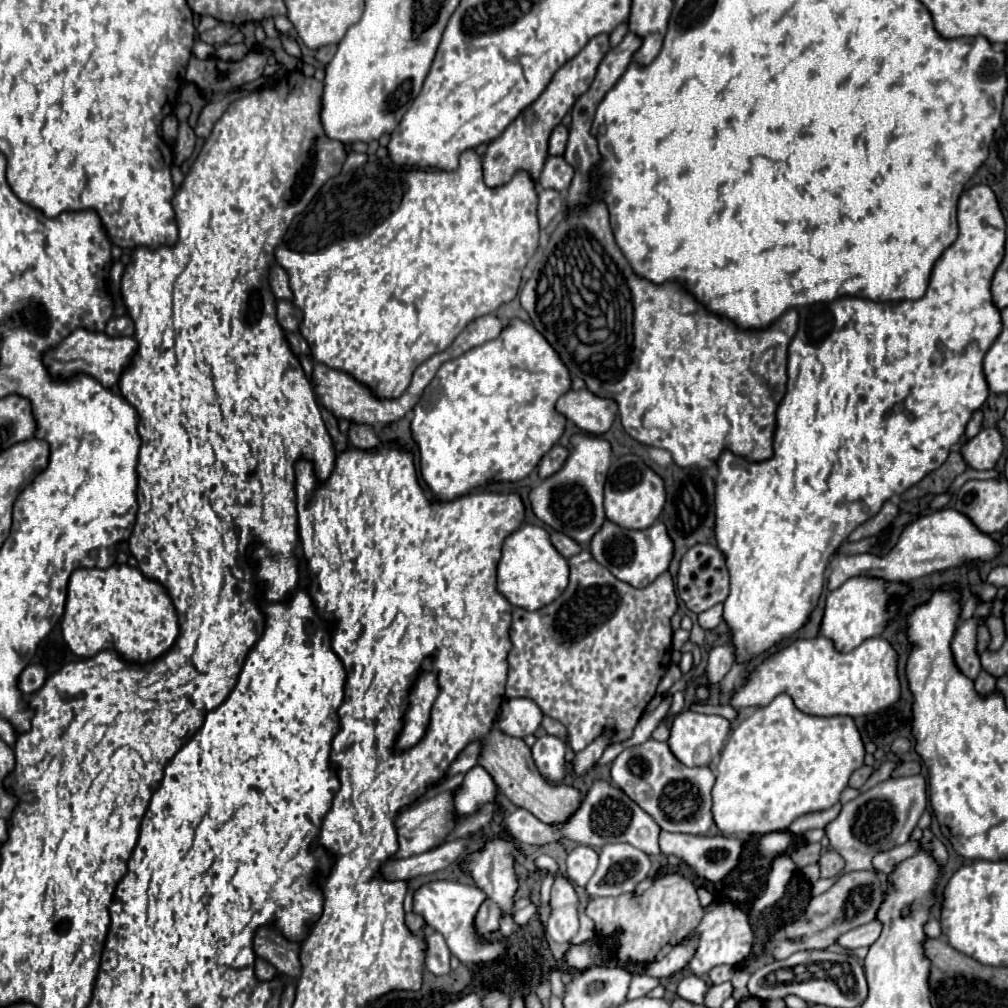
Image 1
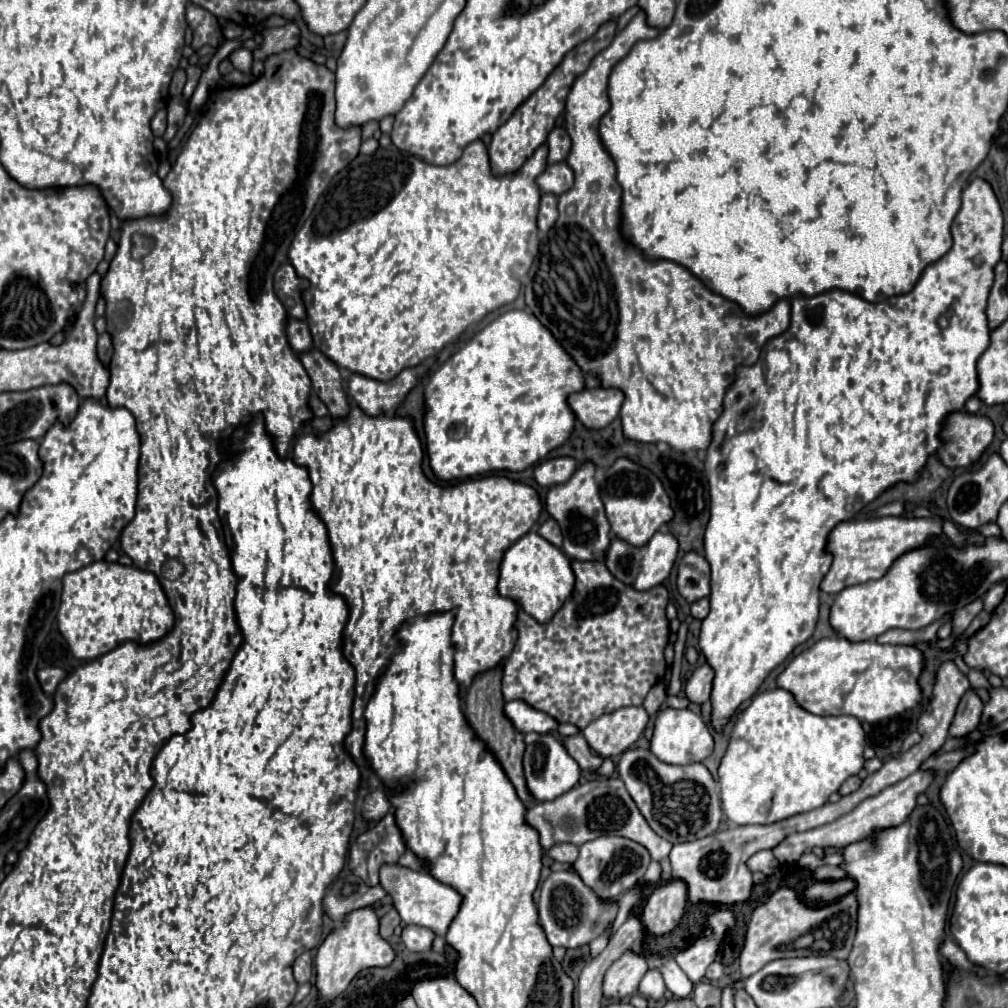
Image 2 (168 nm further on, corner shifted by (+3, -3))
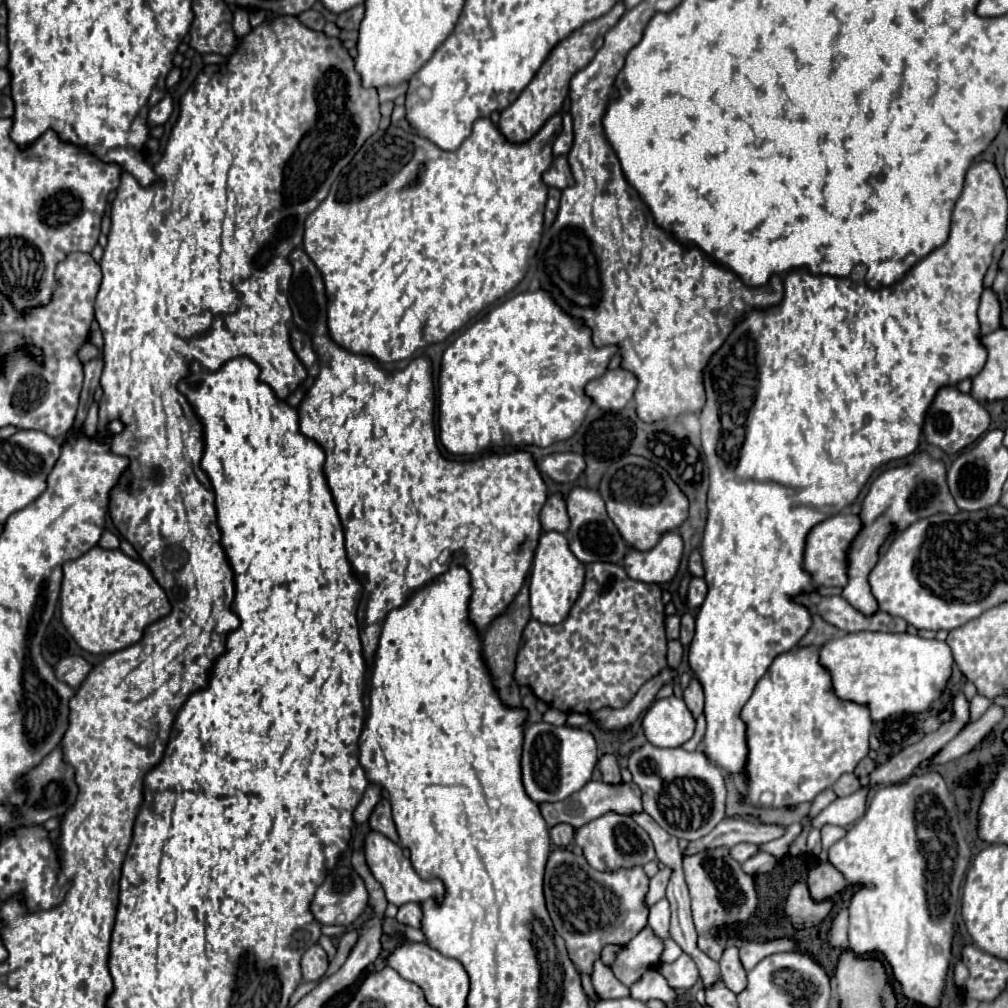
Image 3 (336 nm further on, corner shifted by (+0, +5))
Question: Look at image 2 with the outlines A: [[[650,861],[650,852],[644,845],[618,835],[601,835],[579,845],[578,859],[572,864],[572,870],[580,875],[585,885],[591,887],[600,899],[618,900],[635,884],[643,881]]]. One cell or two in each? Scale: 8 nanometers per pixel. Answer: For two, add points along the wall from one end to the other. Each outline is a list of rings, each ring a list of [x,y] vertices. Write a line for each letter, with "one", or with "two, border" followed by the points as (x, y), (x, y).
A: one

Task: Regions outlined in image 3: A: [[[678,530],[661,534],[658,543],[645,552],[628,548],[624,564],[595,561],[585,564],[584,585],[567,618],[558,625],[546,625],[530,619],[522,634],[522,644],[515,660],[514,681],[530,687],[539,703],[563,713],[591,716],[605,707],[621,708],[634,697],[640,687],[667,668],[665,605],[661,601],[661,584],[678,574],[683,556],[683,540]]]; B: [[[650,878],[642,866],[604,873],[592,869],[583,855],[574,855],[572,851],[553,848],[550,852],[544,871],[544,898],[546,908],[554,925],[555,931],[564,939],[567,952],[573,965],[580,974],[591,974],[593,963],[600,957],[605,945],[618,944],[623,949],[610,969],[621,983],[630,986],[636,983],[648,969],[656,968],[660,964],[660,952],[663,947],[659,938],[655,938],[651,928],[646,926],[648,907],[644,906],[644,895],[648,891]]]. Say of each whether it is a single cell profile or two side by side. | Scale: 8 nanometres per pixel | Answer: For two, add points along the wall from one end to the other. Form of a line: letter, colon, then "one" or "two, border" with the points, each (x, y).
A: two, border (623, 564), (624, 570), (635, 580), (660, 584)
B: two, border (646, 926), (642, 927), (622, 946)

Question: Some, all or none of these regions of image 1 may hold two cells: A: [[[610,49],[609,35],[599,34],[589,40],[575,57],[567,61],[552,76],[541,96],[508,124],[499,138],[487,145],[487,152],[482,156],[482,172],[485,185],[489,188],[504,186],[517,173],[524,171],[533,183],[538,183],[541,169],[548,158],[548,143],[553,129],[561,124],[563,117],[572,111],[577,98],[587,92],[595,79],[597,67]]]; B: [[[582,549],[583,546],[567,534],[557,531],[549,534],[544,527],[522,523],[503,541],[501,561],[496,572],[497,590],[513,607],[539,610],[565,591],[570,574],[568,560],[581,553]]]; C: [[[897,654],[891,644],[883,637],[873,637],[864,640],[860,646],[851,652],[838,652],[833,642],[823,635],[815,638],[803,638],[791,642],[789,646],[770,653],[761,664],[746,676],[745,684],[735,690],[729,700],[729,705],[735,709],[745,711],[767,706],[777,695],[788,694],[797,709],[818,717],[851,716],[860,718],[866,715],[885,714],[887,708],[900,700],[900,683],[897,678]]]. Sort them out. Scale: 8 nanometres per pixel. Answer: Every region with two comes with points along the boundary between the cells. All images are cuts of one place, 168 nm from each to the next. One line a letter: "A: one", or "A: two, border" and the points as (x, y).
A: one
B: two, border (550, 534), (549, 539), (552, 545), (567, 560)
C: one

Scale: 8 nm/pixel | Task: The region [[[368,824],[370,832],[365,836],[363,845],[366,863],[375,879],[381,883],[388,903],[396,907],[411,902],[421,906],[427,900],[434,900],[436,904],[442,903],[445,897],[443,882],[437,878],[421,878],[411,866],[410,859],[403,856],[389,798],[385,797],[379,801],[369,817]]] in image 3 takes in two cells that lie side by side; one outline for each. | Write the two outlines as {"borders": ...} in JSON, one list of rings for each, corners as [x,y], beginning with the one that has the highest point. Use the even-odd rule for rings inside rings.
{"borders":[[[[385,797],[379,801],[379,804],[377,804],[369,817],[368,824],[370,832],[381,833],[393,843],[400,844],[389,798]]],[[[369,832],[365,836],[364,854],[367,866],[373,873],[373,876],[384,889],[385,897],[388,903],[401,907],[406,903],[417,903],[421,906],[427,900],[434,900],[440,904],[445,897],[445,885],[440,879],[423,879],[417,874],[417,871],[411,866],[410,859],[403,856],[402,846],[395,844],[381,833]]]]}

